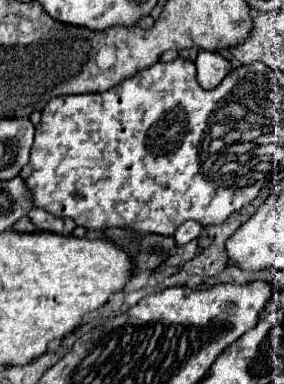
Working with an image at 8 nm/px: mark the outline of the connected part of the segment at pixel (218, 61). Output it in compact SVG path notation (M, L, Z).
M200 51L194 63L198 71L198 83L204 89L214 89L232 71L230 61L220 53L212 53L212 51Z

